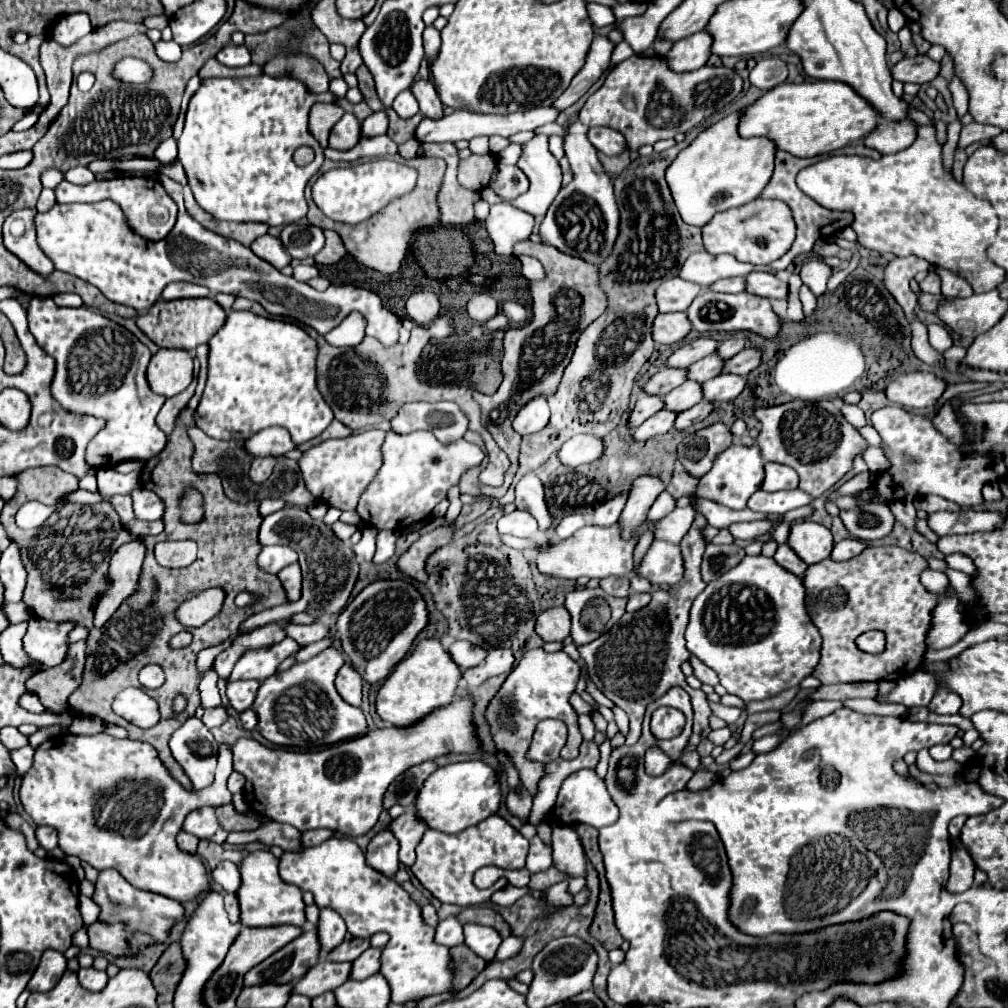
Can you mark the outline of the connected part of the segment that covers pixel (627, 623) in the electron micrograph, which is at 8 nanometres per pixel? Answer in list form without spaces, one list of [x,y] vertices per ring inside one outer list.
[[[696,514],[696,520],[684,540],[680,542],[682,554],[684,554],[684,578],[674,584],[670,590],[656,590],[652,592],[652,600],[648,606],[636,610],[636,612],[626,612],[618,624],[614,624],[606,634],[602,634],[596,642],[580,646],[580,656],[586,662],[588,668],[588,678],[596,684],[596,688],[610,698],[618,708],[622,708],[628,718],[630,718],[630,734],[626,738],[626,744],[632,746],[640,738],[640,724],[646,712],[646,704],[652,700],[660,698],[668,688],[680,686],[684,688],[690,698],[692,698],[692,708],[694,708],[694,732],[688,740],[688,748],[684,748],[682,756],[678,762],[690,770],[698,768],[700,756],[696,752],[696,746],[700,744],[702,738],[710,734],[710,706],[706,702],[706,694],[702,690],[694,690],[686,684],[686,676],[682,674],[680,666],[692,656],[686,650],[684,642],[684,630],[688,626],[688,612],[692,606],[692,600],[706,588],[706,584],[700,578],[700,562],[702,554],[706,548],[706,542],[700,534],[700,528],[706,526],[706,520],[702,514]]]

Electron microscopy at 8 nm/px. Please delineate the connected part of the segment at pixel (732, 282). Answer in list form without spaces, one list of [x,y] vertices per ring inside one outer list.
[[[726,278],[726,280],[718,280],[716,284],[710,286],[710,290],[714,292],[732,292],[732,294],[738,294],[738,292],[746,292],[744,288],[744,278]]]

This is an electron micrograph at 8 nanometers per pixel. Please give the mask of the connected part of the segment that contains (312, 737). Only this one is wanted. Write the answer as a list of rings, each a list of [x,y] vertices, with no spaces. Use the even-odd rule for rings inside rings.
[[[328,648],[308,662],[298,662],[290,670],[276,672],[274,676],[266,678],[260,684],[258,696],[252,704],[258,714],[260,734],[272,744],[296,750],[326,748],[364,734],[366,718],[362,710],[346,704],[334,686],[336,672],[342,666],[342,652],[336,648]]]

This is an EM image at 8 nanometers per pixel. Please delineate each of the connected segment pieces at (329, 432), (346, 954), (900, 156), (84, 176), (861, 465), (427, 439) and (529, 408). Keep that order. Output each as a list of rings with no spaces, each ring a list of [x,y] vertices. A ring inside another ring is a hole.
[[[334,420],[326,430],[316,438],[309,440],[308,442],[296,445],[296,449],[304,452],[311,448],[312,446],[319,444],[325,440],[332,438],[346,438],[346,436],[350,436],[352,434],[352,430],[348,428],[348,426],[344,426],[342,422],[338,422],[338,420]]]
[[[350,938],[344,940],[334,952],[330,952],[326,958],[334,962],[354,962],[364,950],[368,950],[370,940],[368,938]]]
[[[920,126],[916,142],[906,150],[882,156],[880,160],[860,156],[830,156],[804,168],[798,174],[796,182],[798,188],[810,198],[814,198],[820,206],[840,212],[850,210],[854,214],[852,228],[858,234],[858,244],[868,250],[874,250],[878,254],[892,252],[896,256],[916,254],[920,258],[926,258],[930,264],[944,266],[966,278],[976,294],[994,290],[996,284],[1004,280],[1004,270],[1000,270],[996,264],[990,264],[986,256],[986,248],[996,238],[998,216],[988,202],[982,202],[976,196],[968,194],[964,184],[944,174],[942,146],[938,144],[932,126]]]
[[[87,166],[71,168],[64,176],[68,182],[74,182],[74,184],[88,184],[88,182],[94,181],[94,174],[90,172]]]
[[[861,455],[856,456],[856,458],[854,458],[854,464],[853,464],[853,468],[850,472],[848,472],[848,474],[846,474],[846,476],[844,476],[844,478],[842,478],[842,480],[840,480],[840,482],[838,482],[834,487],[833,490],[837,490],[844,482],[850,480],[851,478],[853,478],[854,476],[862,473],[862,472],[866,472],[868,471],[868,467],[865,463],[865,461],[863,460]]]
[[[388,432],[382,454],[384,464],[376,480],[362,494],[358,502],[358,514],[366,524],[378,530],[394,532],[426,520],[434,506],[448,498],[448,490],[458,484],[460,476],[470,468],[480,466],[484,460],[484,452],[476,444],[470,444],[462,438],[444,446],[434,438],[432,432]]]
[[[540,396],[540,398],[534,398],[532,402],[528,402],[518,412],[512,426],[520,436],[526,436],[526,434],[540,432],[548,424],[548,420],[550,420],[550,408],[548,408],[546,398]]]

